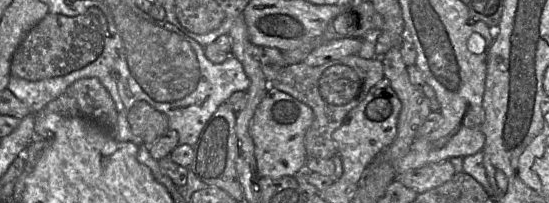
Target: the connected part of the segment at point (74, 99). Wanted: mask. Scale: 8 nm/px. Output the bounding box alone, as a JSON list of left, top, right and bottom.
[32,78,117,139]

